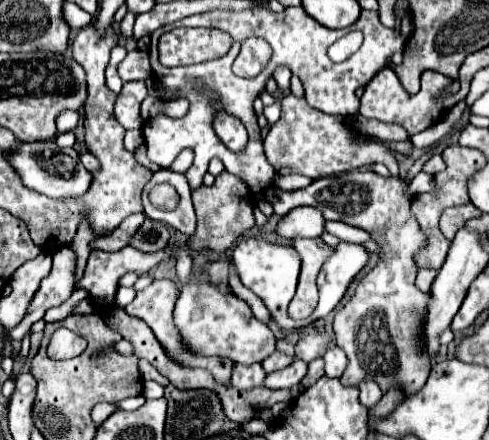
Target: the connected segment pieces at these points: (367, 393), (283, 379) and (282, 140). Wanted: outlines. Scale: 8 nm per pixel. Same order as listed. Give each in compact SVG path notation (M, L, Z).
M370 380L368 382L362 382L358 386L358 390L360 390L360 402L366 408L374 408L376 402L380 402L380 398L382 398L382 392L380 392L378 384L376 382L370 382Z
M294 360L294 364L290 364L286 370L278 370L278 372L272 372L264 378L264 388L270 388L270 390L290 390L292 386L300 384L302 378L306 376L306 370L308 370L308 364L302 362L302 360Z
M286 94L282 98L282 116L266 134L264 152L280 176L304 174L316 180L364 168L374 162L382 162L388 166L390 174L398 174L398 162L388 144L380 140L360 140L360 132L354 130L354 120L350 116L324 114L312 108L304 96L298 98L294 94Z

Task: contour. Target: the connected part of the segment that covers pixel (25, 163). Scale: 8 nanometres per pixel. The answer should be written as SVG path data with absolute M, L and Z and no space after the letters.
M54 140L24 142L16 150L6 154L8 164L18 172L22 184L30 190L46 194L50 198L68 198L82 196L90 186L90 172L80 164L78 152L74 148L58 148Z

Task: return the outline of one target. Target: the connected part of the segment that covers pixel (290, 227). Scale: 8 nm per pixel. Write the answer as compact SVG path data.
M302 206L302 208L294 208L290 210L280 222L276 232L286 238L286 240L294 240L294 238L318 238L322 236L322 232L326 230L326 220L324 214L310 208L310 206Z

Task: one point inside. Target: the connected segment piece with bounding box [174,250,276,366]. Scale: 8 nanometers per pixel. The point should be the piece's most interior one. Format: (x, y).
(214, 322)

